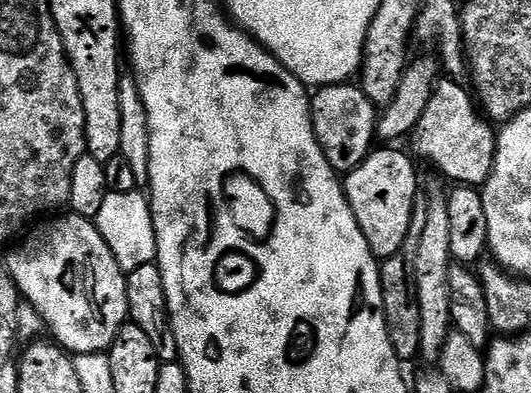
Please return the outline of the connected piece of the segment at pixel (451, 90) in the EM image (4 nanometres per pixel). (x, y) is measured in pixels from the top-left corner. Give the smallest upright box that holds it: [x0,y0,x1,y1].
[412,78,497,186]

